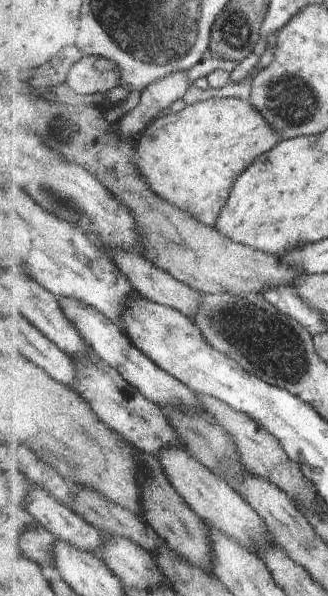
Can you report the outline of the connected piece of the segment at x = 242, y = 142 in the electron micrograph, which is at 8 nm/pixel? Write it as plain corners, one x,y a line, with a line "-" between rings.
214,98
200,101
179,112
171,111
161,115
136,140
136,165
153,187
153,191
168,201
171,205
185,210
193,215
197,221
206,226
218,224
221,213
233,195
233,187
238,179
258,160
260,155
268,153
278,145
281,135
266,122
264,114
253,107
251,101
242,99

